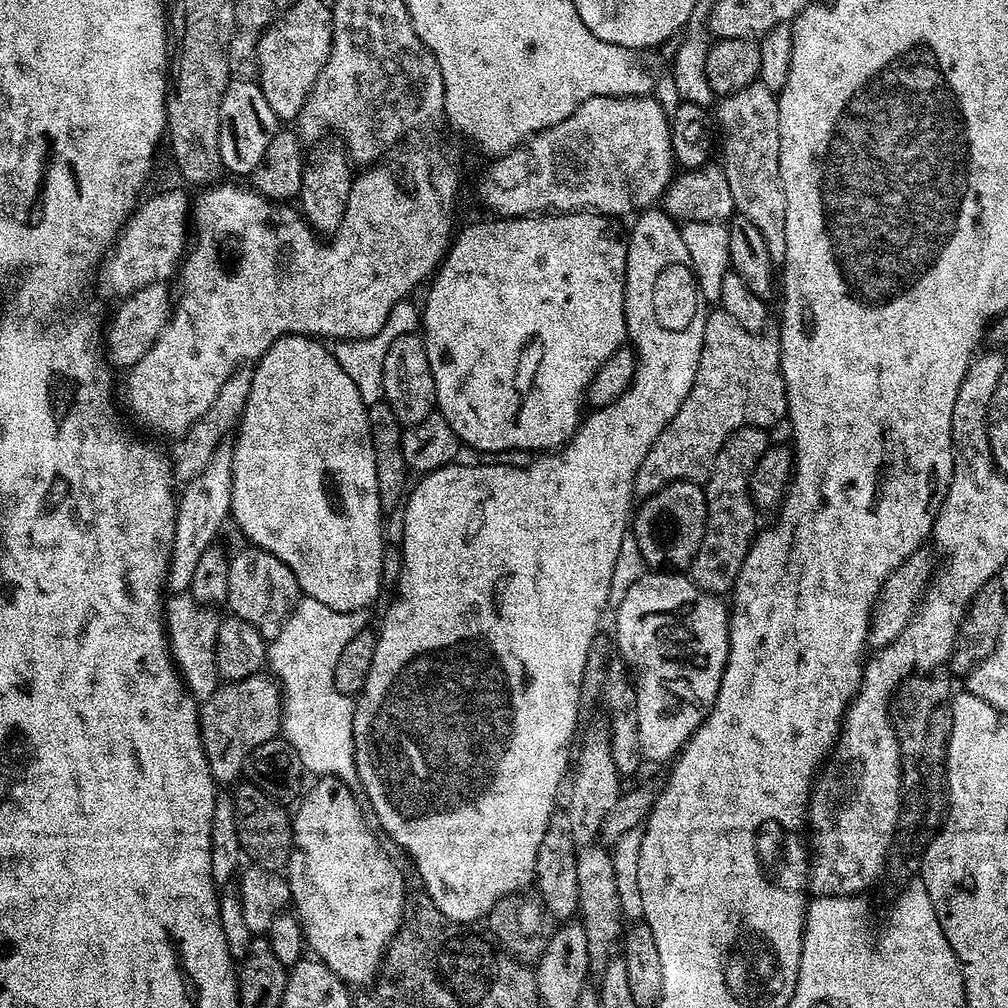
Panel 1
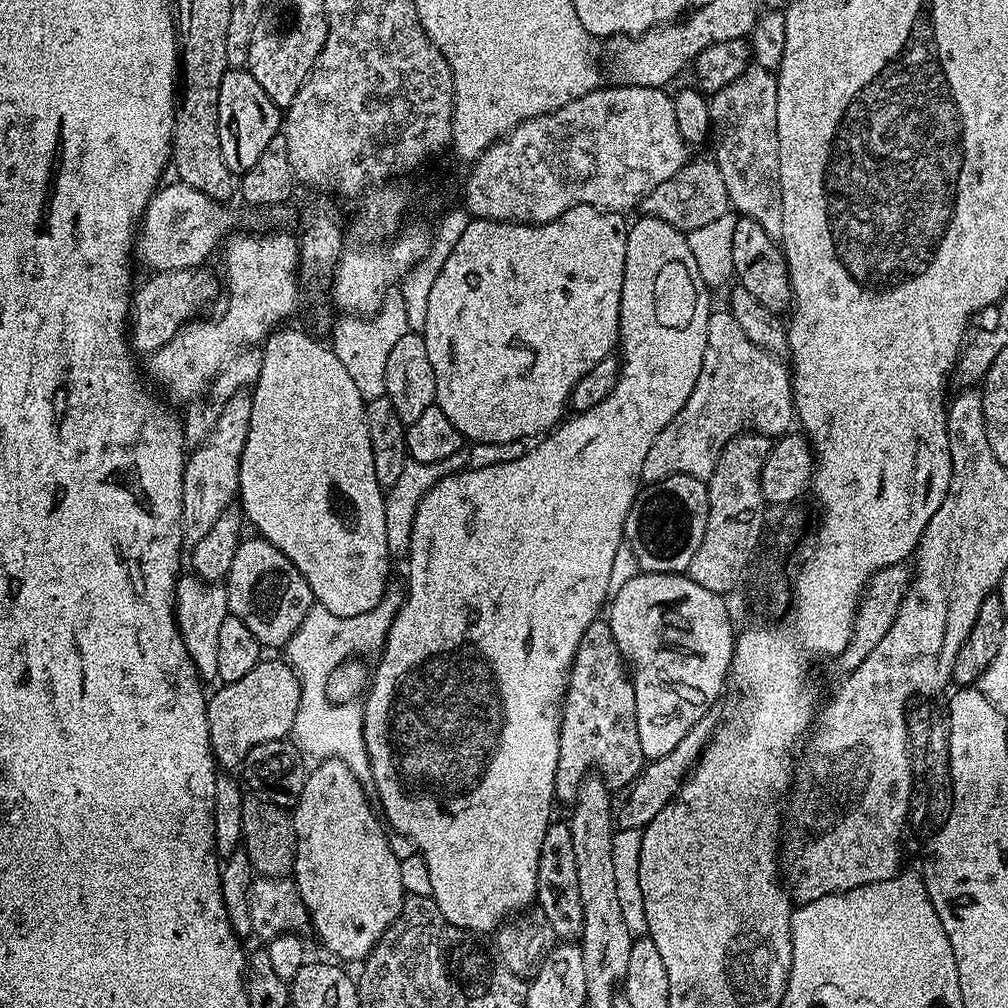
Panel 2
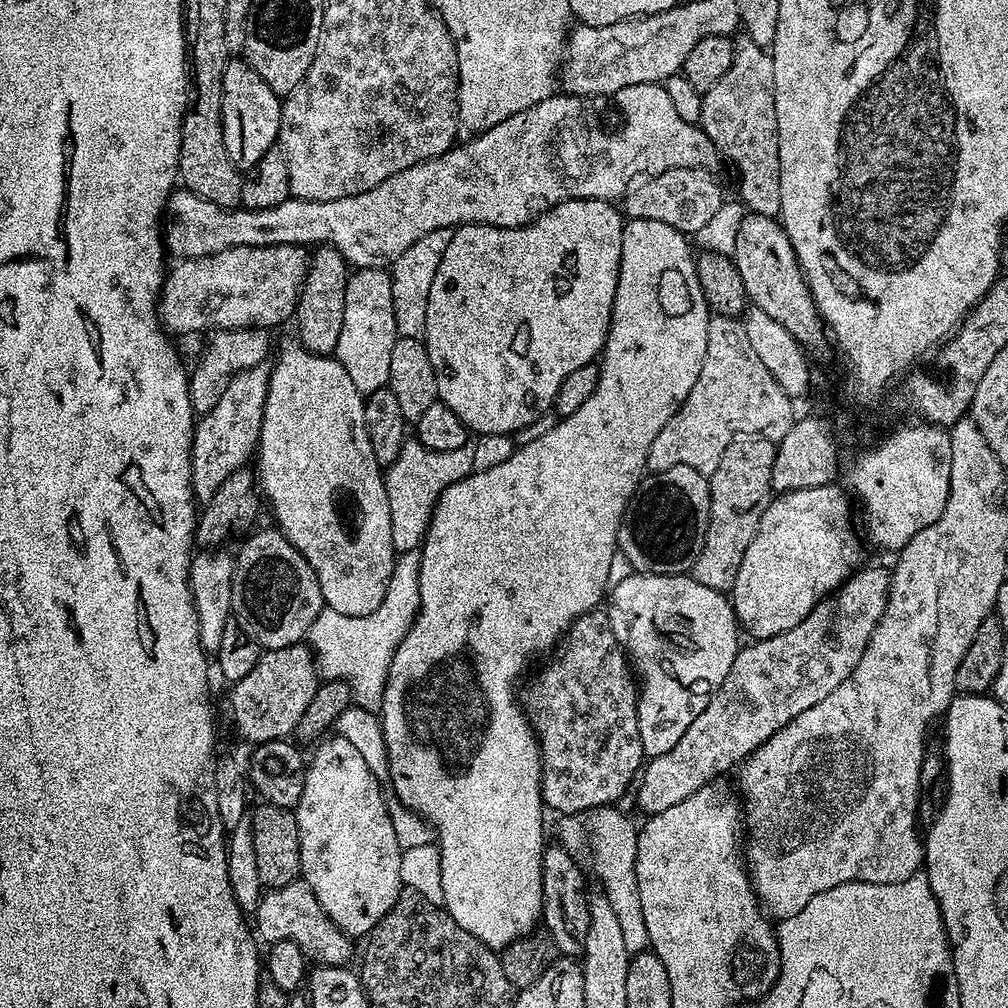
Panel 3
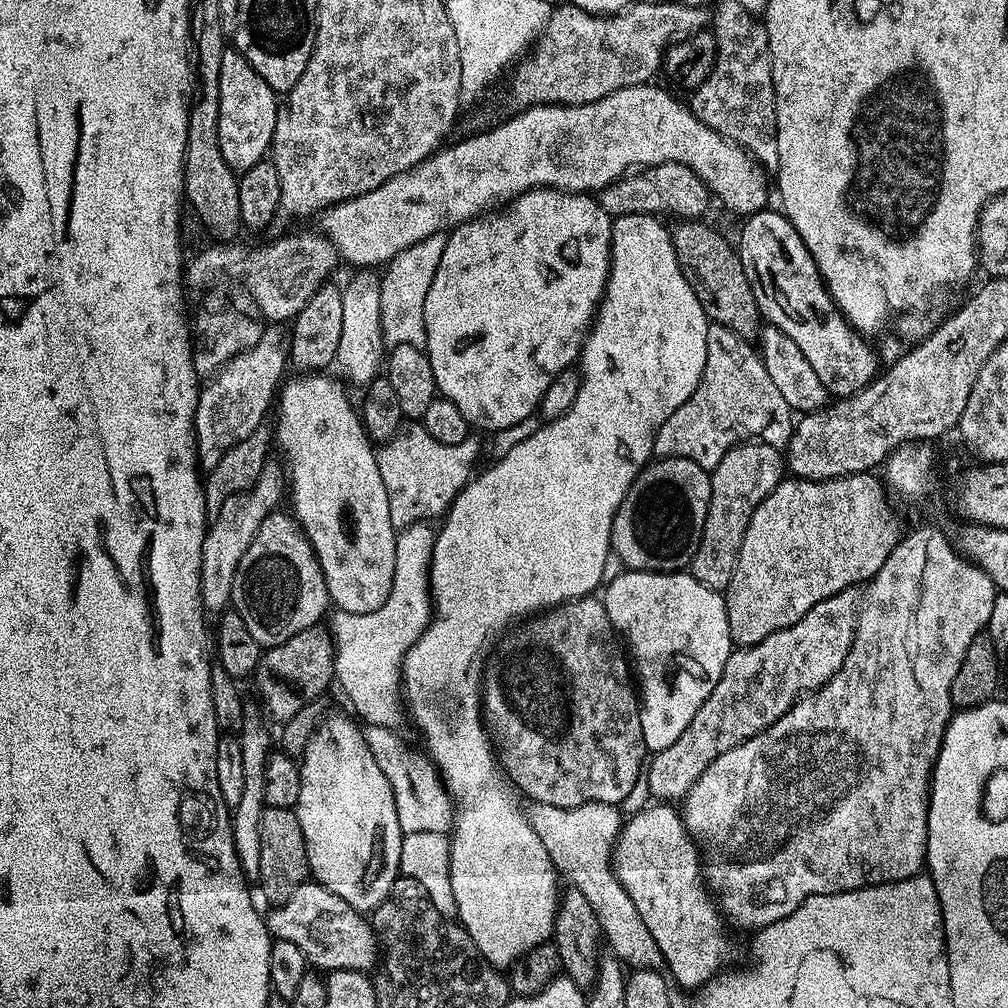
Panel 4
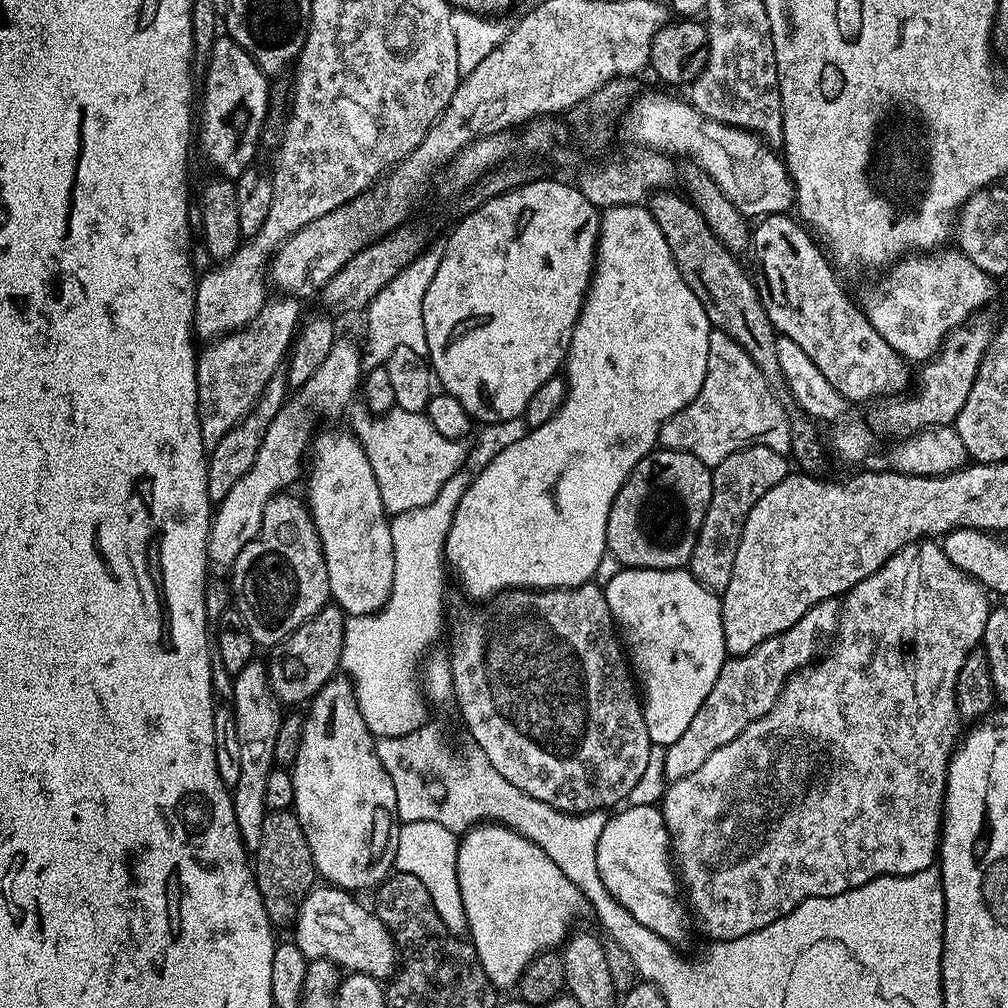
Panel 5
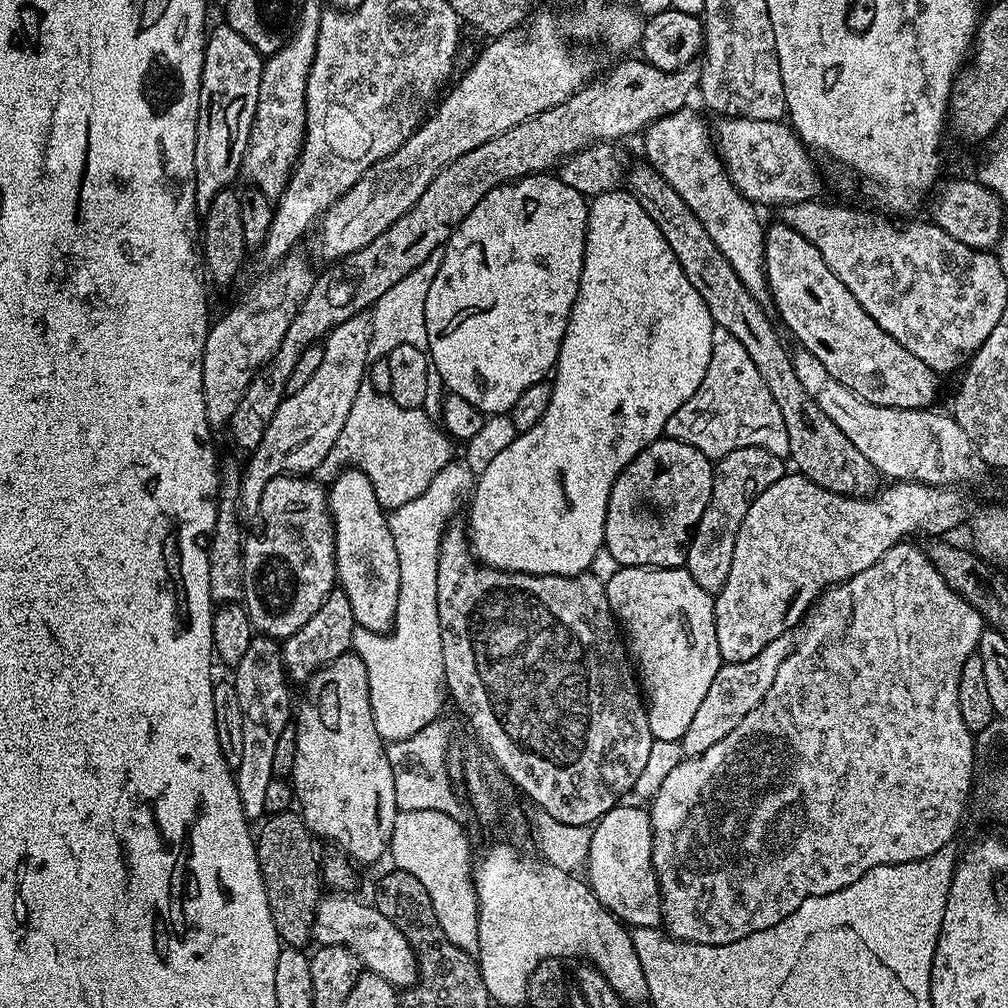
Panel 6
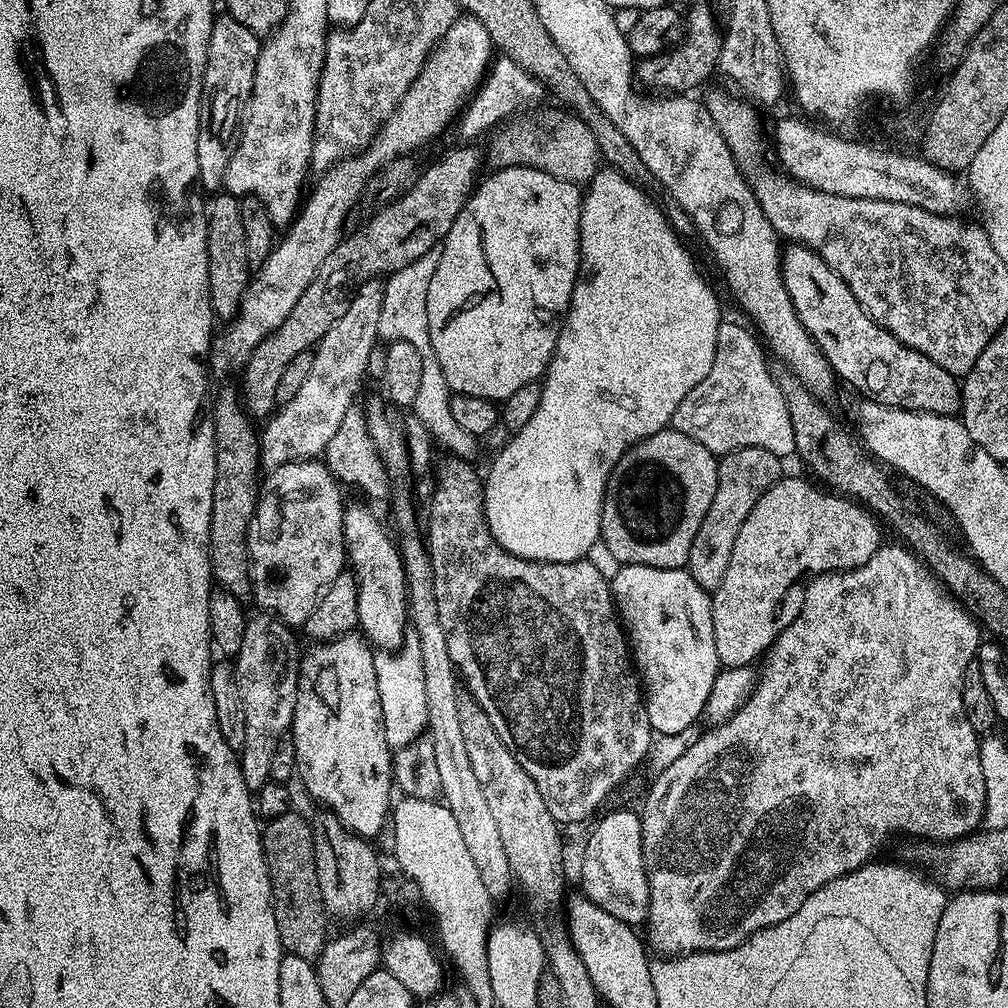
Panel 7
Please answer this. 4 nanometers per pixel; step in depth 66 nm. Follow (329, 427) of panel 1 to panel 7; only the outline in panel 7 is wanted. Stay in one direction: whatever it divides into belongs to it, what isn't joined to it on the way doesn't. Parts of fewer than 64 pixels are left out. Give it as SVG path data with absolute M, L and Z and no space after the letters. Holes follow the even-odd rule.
M349 503L344 510L344 551L347 563L354 569L358 586L359 631L363 633L368 643L377 649L398 649L406 637L404 627L408 628L410 624L410 605L408 603L408 584L404 574L404 558L397 541L392 541L384 533L379 518L366 505Z

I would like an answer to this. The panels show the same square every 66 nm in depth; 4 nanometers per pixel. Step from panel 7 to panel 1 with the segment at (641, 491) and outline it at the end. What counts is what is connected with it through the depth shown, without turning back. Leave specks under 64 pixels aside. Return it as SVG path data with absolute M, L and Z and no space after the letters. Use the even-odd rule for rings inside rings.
M679 480L639 501L630 520L630 533L649 569L684 570L691 565L702 542L707 517L703 487L695 480Z

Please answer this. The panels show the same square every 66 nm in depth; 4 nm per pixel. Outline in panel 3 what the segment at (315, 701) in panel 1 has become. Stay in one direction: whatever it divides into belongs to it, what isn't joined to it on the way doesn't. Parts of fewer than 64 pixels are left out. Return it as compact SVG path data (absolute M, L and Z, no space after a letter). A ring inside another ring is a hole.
M419 549L399 553L394 570L388 578L382 605L378 606L374 613L344 615L326 606L318 614L306 637L317 660L317 671L325 679L344 680L351 686L356 706L349 706L342 712L334 728L339 735L346 738L346 742L350 742L350 746L354 746L354 750L358 750L358 754L366 760L366 766L370 766L370 770L377 778L387 777L388 755L380 721L373 713L371 716L367 710L379 711L394 651L409 632L420 610L421 594L418 591L420 564ZM358 705L362 708L356 708Z

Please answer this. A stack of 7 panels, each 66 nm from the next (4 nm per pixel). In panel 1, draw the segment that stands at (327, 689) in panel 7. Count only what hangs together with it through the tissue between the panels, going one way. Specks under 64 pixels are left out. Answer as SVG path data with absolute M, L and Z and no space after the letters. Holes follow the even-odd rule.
M335 776L319 777L315 783L312 789L309 787L303 793L292 816L292 853L286 869L292 895L290 904L293 909L296 907L294 915L300 921L304 942L311 955L330 966L330 970L334 970L334 974L338 974L345 984L368 986L375 981L388 944L403 921L406 899L404 880L395 862L388 857L387 850L380 845L381 837L374 831L373 825L364 821L359 802L344 785L347 783Z

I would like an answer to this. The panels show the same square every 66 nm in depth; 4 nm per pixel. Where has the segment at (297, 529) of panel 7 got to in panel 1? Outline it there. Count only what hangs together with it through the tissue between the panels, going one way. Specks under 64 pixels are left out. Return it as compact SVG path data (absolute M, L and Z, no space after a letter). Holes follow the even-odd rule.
M248 546L245 549L245 552L229 559L229 592L226 604L231 615L250 622L250 626L254 626L254 630L258 630L265 641L271 642L284 629L286 618L296 609L296 602L301 599L302 593L286 562L262 548Z

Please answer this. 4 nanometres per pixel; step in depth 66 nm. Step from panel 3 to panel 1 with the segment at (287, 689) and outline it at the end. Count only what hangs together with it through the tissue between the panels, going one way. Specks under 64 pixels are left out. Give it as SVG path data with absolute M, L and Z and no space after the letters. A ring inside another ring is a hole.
M257 674L245 680L234 680L219 685L216 692L208 700L199 705L200 710L200 741L206 754L206 762L210 766L210 774L217 785L235 785L241 779L244 763L250 754L262 742L277 739L284 719L284 697L280 685L271 675Z

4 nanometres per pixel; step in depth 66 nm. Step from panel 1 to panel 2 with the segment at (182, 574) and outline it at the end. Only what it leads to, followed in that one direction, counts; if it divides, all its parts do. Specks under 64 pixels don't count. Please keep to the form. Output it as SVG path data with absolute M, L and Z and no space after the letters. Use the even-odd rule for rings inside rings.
M247 391L234 394L226 406L214 430L201 444L191 449L184 465L182 482L182 538L184 548L191 550L202 542L202 537L214 526L221 513L237 497L240 486L240 459L246 446L246 434L250 434L251 395Z

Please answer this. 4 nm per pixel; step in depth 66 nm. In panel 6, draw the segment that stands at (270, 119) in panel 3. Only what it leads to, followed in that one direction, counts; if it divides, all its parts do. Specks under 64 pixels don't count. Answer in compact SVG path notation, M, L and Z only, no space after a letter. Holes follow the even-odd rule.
M220 22L216 29L207 33L204 42L204 61L202 62L202 74L200 75L200 105L198 106L198 126L196 127L196 141L194 142L194 174L196 175L196 211L203 214L210 210L210 202L214 202L214 198L220 192L231 189L232 183L235 182L236 176L241 175L244 167L244 155L246 154L246 146L250 138L250 130L254 122L254 114L258 106L258 86L262 82L262 70L264 69L265 57L260 55L258 50L254 50L254 46L250 46L250 42L246 42L246 38L242 38L242 34L238 34L238 30L234 30L227 22Z

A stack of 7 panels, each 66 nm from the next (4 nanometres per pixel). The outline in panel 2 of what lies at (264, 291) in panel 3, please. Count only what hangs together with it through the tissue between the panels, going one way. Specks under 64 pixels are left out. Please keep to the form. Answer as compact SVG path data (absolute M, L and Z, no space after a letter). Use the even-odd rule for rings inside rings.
M207 267L187 268L186 270L170 270L149 275L149 280L144 285L135 289L130 300L130 344L137 353L151 354L157 352L183 324L199 317L200 312L219 292L222 284L212 272L207 272Z

